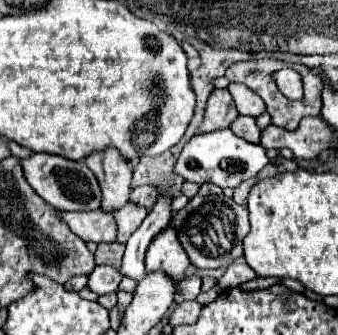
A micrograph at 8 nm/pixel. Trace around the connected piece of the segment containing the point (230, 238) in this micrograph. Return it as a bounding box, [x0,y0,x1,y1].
[171,196,249,268]

